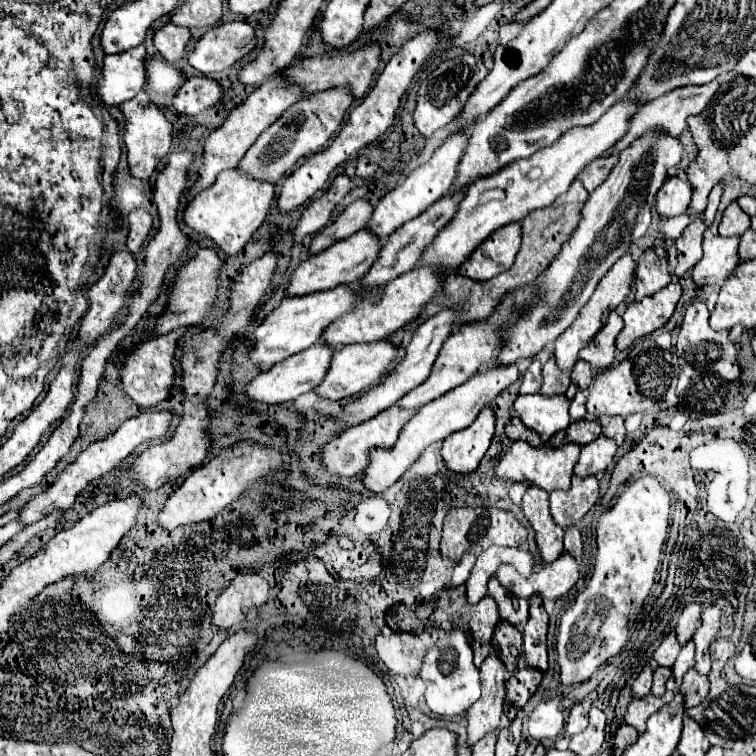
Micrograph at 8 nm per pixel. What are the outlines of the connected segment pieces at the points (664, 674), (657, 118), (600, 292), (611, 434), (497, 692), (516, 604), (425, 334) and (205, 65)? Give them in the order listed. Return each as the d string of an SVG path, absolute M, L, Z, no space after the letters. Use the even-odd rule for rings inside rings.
M657 667L655 669L655 675L653 675L653 689L651 689L651 693L653 695L663 695L665 693L665 683L667 683L667 679L671 677L671 669L669 667Z
M711 81L711 83L705 83L705 85L687 85L687 87L677 87L675 91L669 91L667 95L661 95L659 99L653 99L651 103L645 103L641 109L639 109L639 115L635 115L635 119L631 119L631 127L629 127L629 133L627 137L623 137L615 149L621 151L625 147L629 147L631 141L635 141L639 135L643 135L643 131L647 129L665 129L669 131L671 135L681 135L683 129L687 127L687 119L691 115L699 115L707 103L715 97L715 93L719 91L719 81Z
M623 255L623 259L619 259L619 263L615 263L615 267L611 267L611 271L607 273L607 279L603 279L603 283L599 283L599 287L595 289L595 295L591 295L591 299L587 301L587 307L583 307L583 311L579 311L575 323L571 323L571 327L567 331L563 331L563 335L559 335L559 339L555 341L555 361L557 361L559 369L573 369L573 365L577 361L577 353L599 333L607 315L613 309L617 309L617 305L621 301L625 301L625 297L629 295L629 289L631 289L631 281L633 281L633 269L635 269L635 263L633 263L631 255Z
M611 417L609 423L603 427L603 435L609 439L615 439L617 445L623 443L625 437L625 427L623 427L623 417Z
M491 653L481 667L481 687L483 695L467 711L467 745L473 747L487 733L499 733L499 723L505 703L505 683L509 675L495 653Z
M495 577L489 579L489 597L493 597L495 603L499 605L501 621L507 621L511 625L519 625L527 621L529 603L525 599L511 599L511 595L507 595L503 587L499 587L499 581Z
M441 309L437 315L429 317L427 321L421 323L421 327L413 333L411 337L411 345L407 345L407 359L403 359L403 363L399 363L399 367L395 367L393 375L389 375L383 383L375 385L371 391L363 393L359 399L355 399L353 403L347 405L343 421L349 425L359 425L361 421L367 421L371 417L375 417L379 411L385 411L387 407L395 405L399 399L403 399L403 395L407 395L413 387L419 387L431 373L433 363L441 351L441 345L445 343L445 339L453 333L455 329L455 317L457 317L457 309Z
M245 21L223 23L209 29L189 53L189 63L209 75L223 73L257 47L255 29Z

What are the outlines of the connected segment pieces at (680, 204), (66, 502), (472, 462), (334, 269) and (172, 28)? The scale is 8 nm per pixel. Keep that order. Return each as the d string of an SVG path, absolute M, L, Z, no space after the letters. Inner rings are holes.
M667 177L655 201L657 201L657 213L661 217L683 215L691 201L691 183L681 177Z
M151 411L151 413L141 413L139 417L133 417L133 419L127 419L125 423L121 423L121 427L109 435L107 439L101 439L101 441L95 441L91 443L79 457L77 461L73 461L59 477L57 481L41 495L33 497L21 511L19 519L23 523L35 523L43 517L47 517L51 511L55 509L69 509L73 507L73 503L77 501L77 497L95 481L95 479L103 479L107 477L109 473L113 473L115 469L121 467L121 463L143 443L153 443L157 439L163 439L167 437L169 433L169 425L171 425L171 419L173 419L173 413L171 411Z
M485 407L479 417L471 423L471 427L451 433L443 441L441 457L445 461L445 467L451 473L469 475L479 467L479 461L483 459L485 451L489 449L491 437L495 431L495 415L491 407Z
M361 229L355 235L341 239L339 243L331 245L329 249L315 253L315 255L311 255L311 259L303 261L295 269L287 293L289 295L307 295L307 293L313 293L313 291L323 291L323 289L331 289L331 287L337 287L337 285L355 283L363 275L369 273L369 269L373 267L373 263L379 257L379 251L381 251L383 245L385 245L385 239L373 235L369 229Z
M173 23L161 27L155 37L153 37L153 43L157 47L157 51L163 55L163 59L171 61L171 63L177 63L183 53L185 53L185 47L191 39L191 33L189 29L185 27L177 27Z

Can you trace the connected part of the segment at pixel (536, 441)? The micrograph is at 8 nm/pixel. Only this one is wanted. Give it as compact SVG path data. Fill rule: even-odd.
M511 417L509 425L505 427L505 433L511 441L525 441L531 447L539 447L541 445L541 437L535 435L535 431L527 431L527 427L523 427L523 423L515 417Z

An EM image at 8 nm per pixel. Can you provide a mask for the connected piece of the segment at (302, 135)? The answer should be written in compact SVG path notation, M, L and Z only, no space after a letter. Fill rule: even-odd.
M333 87L329 91L317 91L303 97L293 107L289 107L267 131L263 131L263 135L243 157L243 163L239 163L239 171L255 179L277 183L297 165L301 157L315 155L329 145L353 101L355 97L347 87Z

